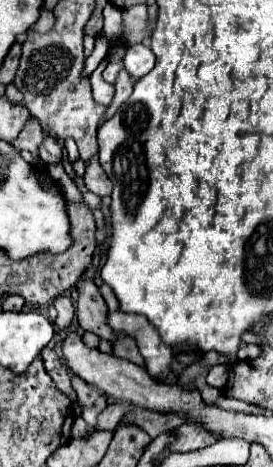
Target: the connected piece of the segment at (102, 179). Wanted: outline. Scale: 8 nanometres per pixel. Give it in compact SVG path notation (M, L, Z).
M92 158L86 164L86 174L84 174L84 184L90 192L98 194L98 196L110 196L112 194L112 182L108 180L106 172L102 170L98 158Z

